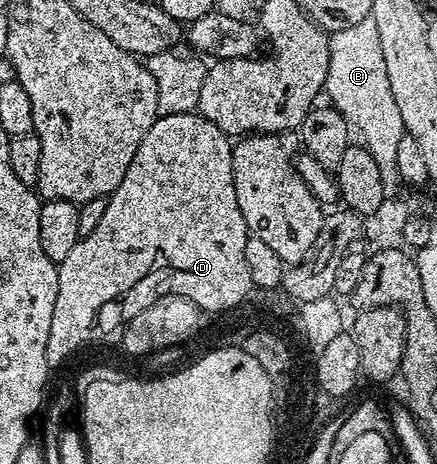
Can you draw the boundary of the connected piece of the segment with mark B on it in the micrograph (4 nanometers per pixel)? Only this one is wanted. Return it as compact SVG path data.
M371 18L346 26L346 30L331 33L328 41L328 77L324 83L326 96L348 119L349 125L364 135L363 143L382 170L385 189L392 190L398 184L396 159L398 142L406 135L402 114L398 114L398 102L390 94L390 78L386 78L386 62L382 62L382 46L378 42L378 26Z

